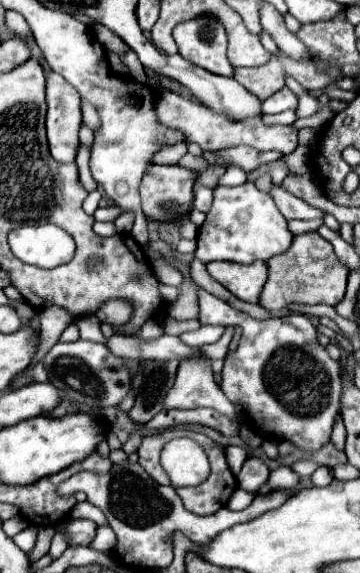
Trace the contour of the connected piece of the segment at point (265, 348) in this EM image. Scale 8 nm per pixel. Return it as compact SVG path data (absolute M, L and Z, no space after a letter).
M203 289L198 290L198 321L202 325L240 325L242 339L234 353L224 359L222 369L222 391L232 403L244 405L244 421L256 431L264 433L264 437L272 437L278 441L290 441L294 447L302 451L318 451L322 449L332 435L336 419L340 415L340 367L338 361L330 359L326 349L316 339L316 327L304 315L288 315L288 317L272 317L268 321L258 321L246 313L232 309L228 303L216 299Z

